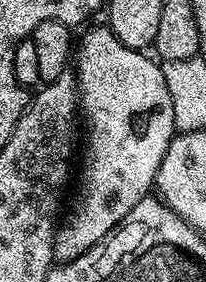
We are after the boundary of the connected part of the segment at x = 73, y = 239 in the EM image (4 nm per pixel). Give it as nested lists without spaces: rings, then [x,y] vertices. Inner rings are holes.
[[[125,49],[125,78],[89,78],[85,90],[79,94],[79,106],[83,111],[83,122],[89,125],[89,143],[85,146],[85,171],[81,174],[81,203],[77,215],[57,231],[53,244],[53,256],[58,263],[74,262],[80,254],[86,254],[99,240],[106,238],[112,230],[154,189],[157,170],[161,167],[169,141],[175,136],[171,92],[167,92],[164,69],[148,53]]]

